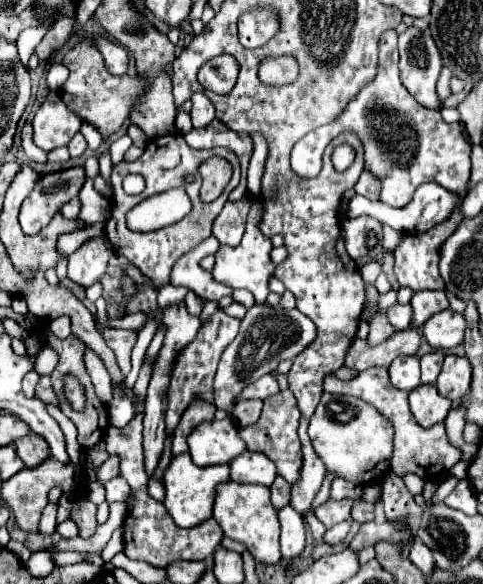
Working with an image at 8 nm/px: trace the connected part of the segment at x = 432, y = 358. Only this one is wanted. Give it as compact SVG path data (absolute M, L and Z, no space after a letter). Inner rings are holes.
M432 351L432 353L428 353L420 359L420 363L422 363L422 383L436 383L436 377L442 369L442 361L444 361L444 353L440 353L440 351Z

